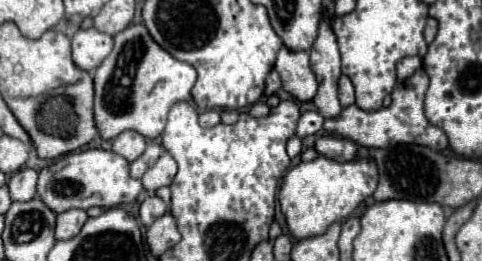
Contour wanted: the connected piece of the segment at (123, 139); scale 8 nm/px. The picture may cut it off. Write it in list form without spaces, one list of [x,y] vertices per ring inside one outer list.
[[[127,130],[113,140],[113,152],[127,158],[127,162],[133,162],[145,152],[145,138],[137,132]]]

